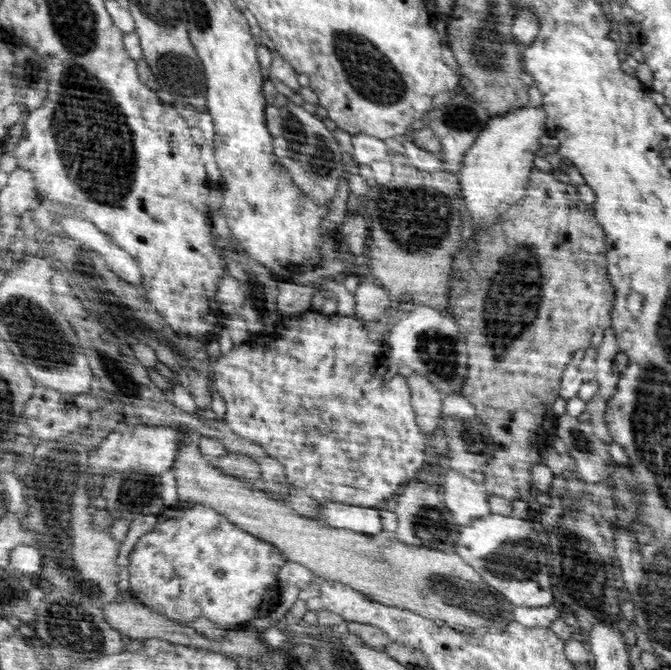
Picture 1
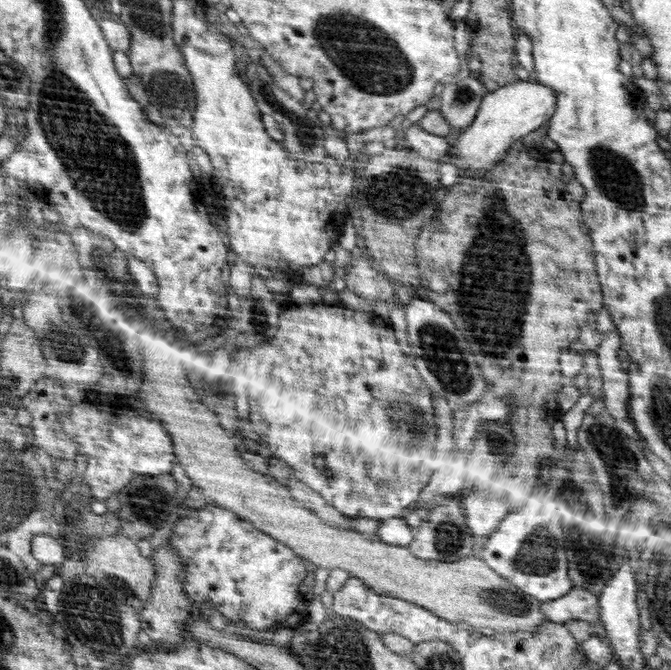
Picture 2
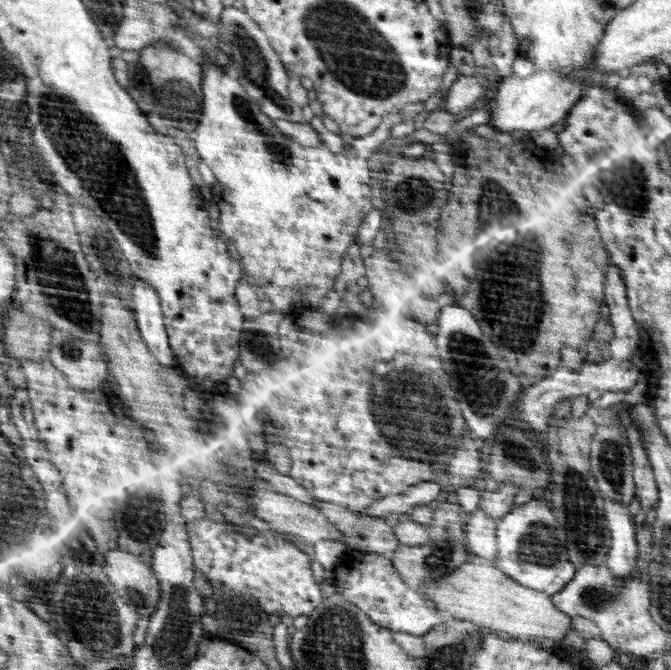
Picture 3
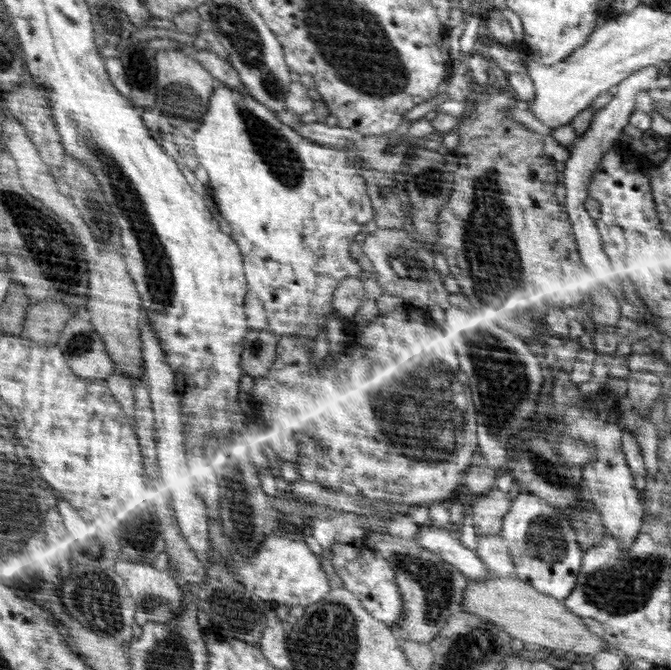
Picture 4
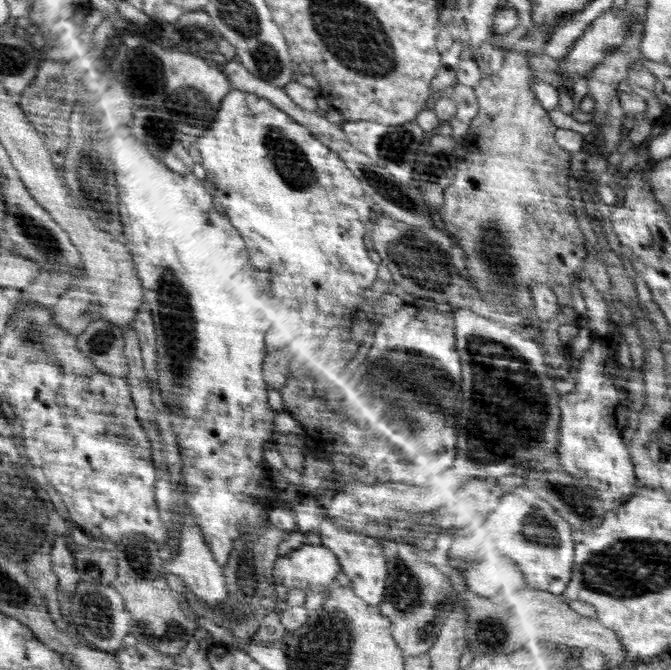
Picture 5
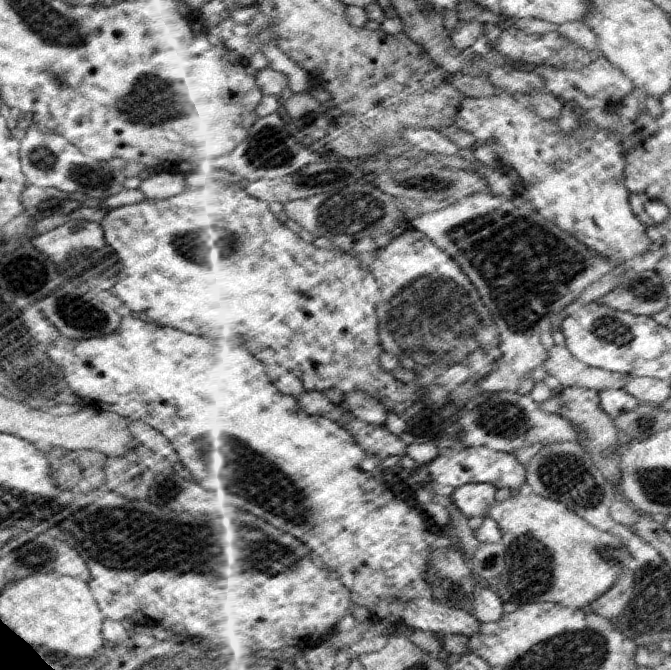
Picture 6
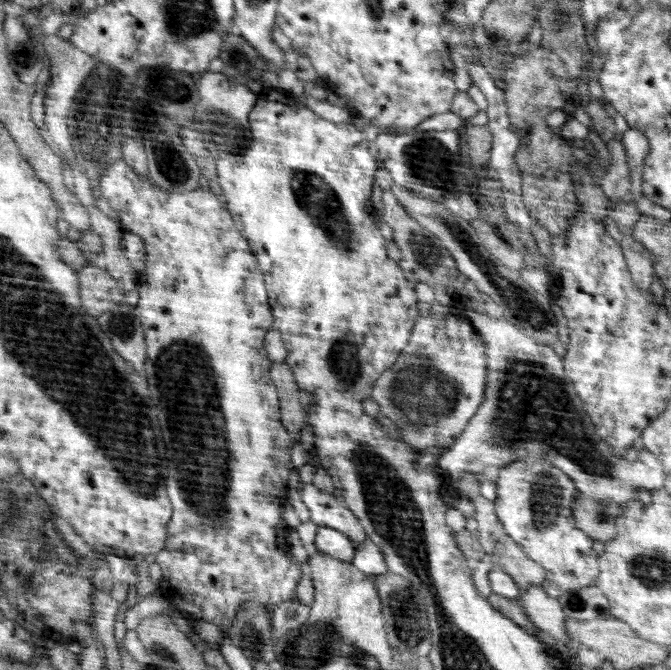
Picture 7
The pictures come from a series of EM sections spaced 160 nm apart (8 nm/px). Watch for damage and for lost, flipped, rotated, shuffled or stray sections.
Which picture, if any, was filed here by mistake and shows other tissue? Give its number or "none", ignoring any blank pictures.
none

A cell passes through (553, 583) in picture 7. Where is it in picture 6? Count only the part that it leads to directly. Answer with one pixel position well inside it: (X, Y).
(599, 336)

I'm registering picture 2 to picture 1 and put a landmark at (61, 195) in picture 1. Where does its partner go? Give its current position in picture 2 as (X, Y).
(72, 206)

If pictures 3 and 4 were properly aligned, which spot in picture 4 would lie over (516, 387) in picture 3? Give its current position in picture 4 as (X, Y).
(517, 378)

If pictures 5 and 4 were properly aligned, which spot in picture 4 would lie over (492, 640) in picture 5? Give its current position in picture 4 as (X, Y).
(495, 639)

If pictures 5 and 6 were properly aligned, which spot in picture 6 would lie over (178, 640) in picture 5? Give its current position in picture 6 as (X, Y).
(420, 659)

